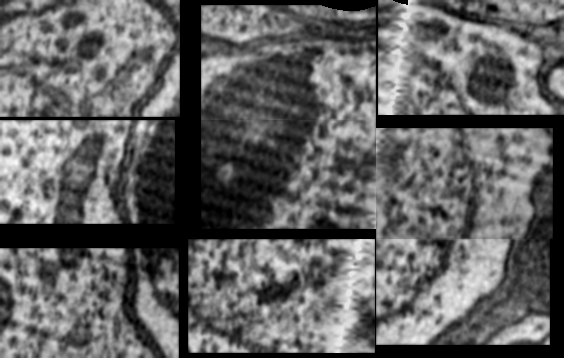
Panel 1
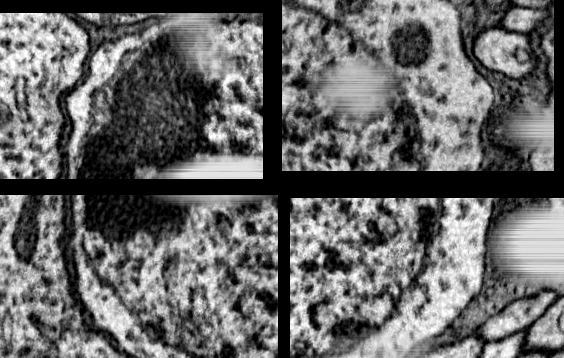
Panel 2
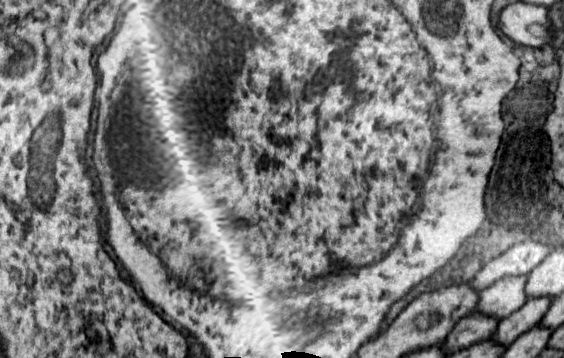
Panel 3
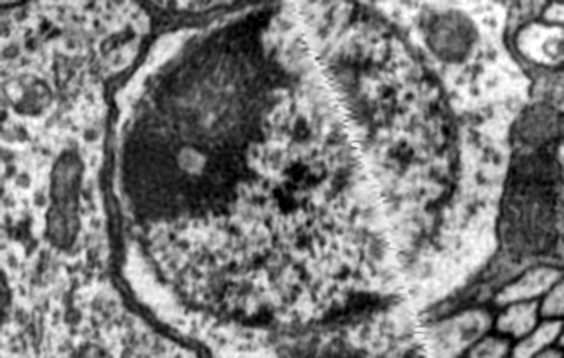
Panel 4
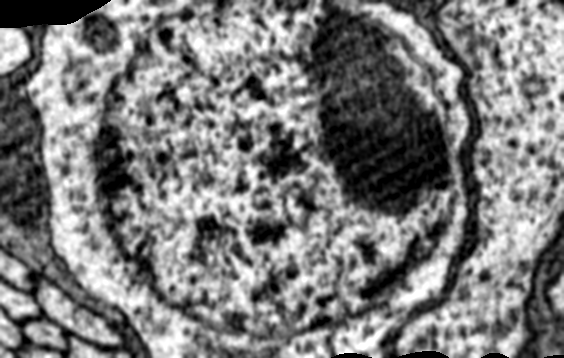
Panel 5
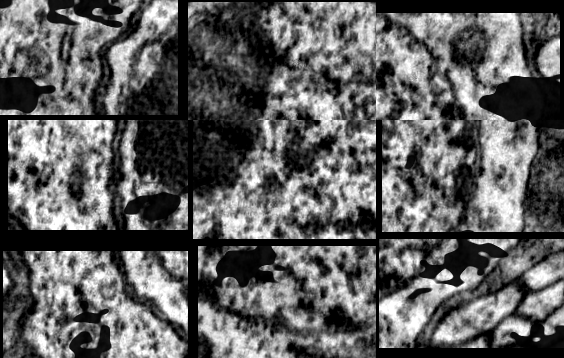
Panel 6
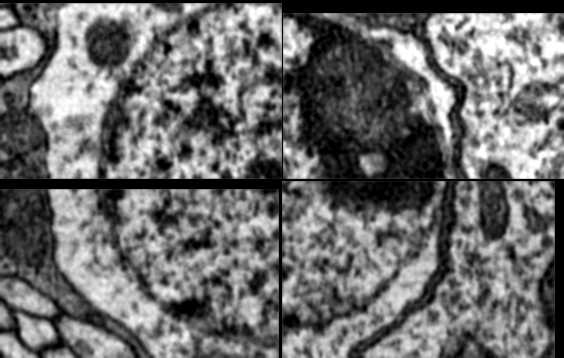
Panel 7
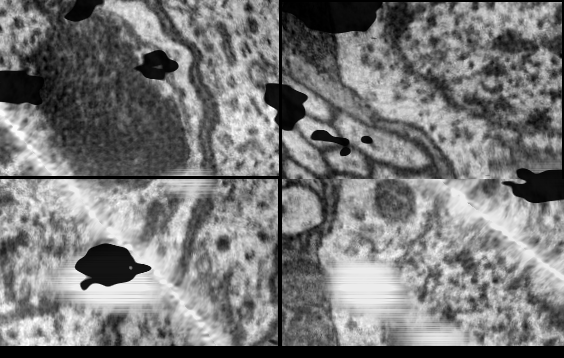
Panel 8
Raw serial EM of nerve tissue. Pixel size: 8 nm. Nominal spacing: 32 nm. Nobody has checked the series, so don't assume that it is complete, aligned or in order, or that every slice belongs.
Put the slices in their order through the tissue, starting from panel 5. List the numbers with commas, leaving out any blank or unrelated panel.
5, 8, 6, 2, 7, 4, 3, 1

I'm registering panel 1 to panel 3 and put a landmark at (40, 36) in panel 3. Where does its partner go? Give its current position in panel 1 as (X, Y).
(77, 87)

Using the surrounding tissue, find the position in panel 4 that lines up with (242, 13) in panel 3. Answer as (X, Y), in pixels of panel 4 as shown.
(275, 54)

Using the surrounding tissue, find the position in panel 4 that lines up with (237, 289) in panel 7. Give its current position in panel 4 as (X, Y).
(322, 282)

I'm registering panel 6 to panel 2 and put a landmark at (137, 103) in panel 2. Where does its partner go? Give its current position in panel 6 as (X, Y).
(197, 67)

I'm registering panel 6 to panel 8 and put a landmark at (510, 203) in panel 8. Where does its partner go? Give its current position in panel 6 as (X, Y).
(374, 27)

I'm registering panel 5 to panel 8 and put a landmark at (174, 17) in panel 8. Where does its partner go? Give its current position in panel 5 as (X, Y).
(445, 36)

